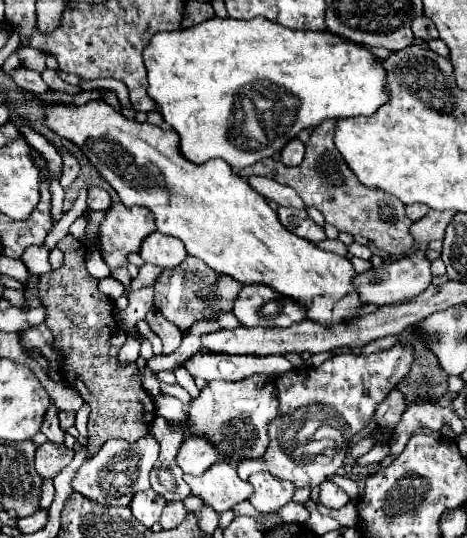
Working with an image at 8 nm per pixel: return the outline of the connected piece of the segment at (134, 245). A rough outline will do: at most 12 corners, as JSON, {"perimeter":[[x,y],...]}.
{"perimeter":[[112,204],[100,224],[100,254],[110,270],[156,230],[148,208]]}

